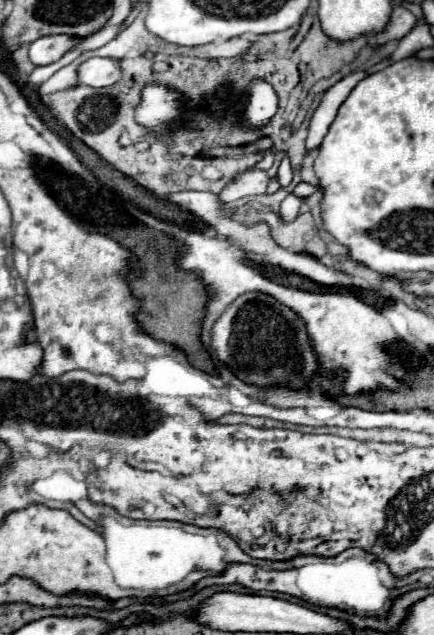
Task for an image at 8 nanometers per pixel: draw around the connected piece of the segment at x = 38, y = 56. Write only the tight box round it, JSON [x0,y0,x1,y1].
[29,35,77,67]

